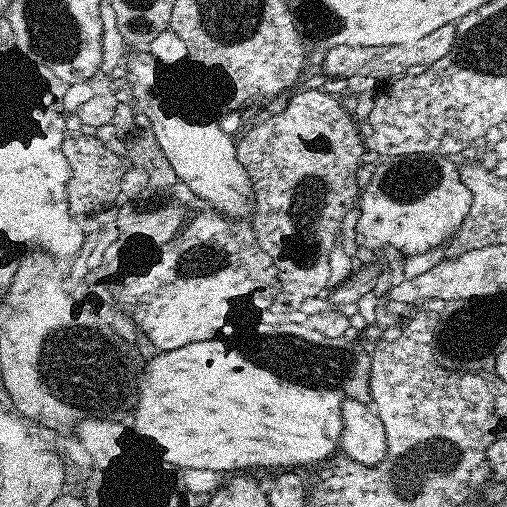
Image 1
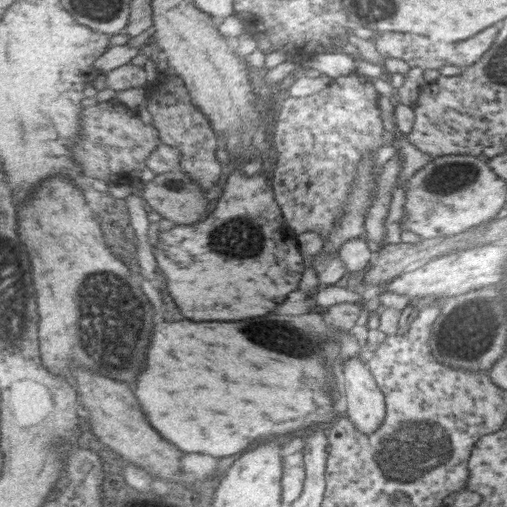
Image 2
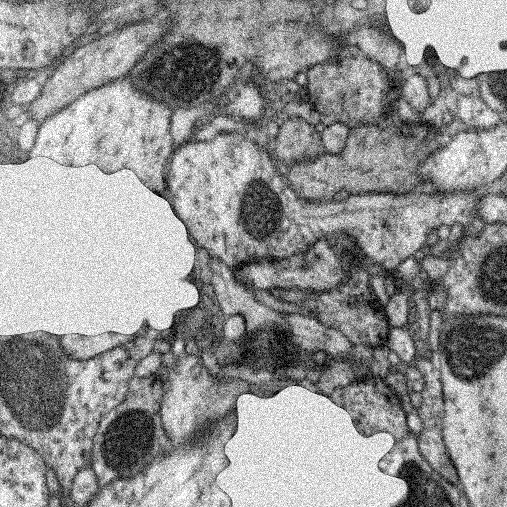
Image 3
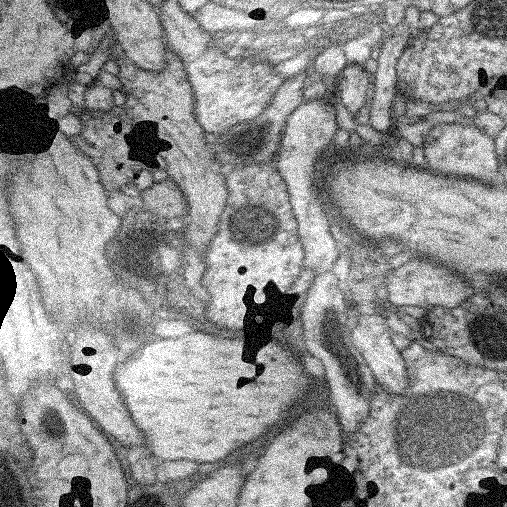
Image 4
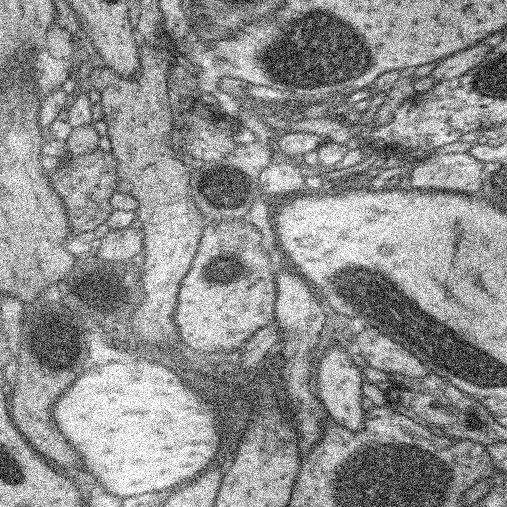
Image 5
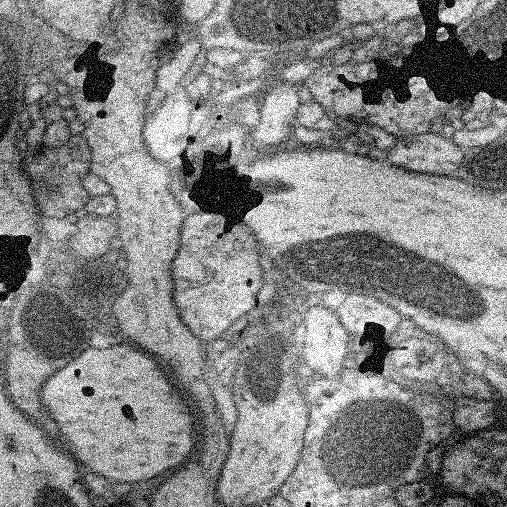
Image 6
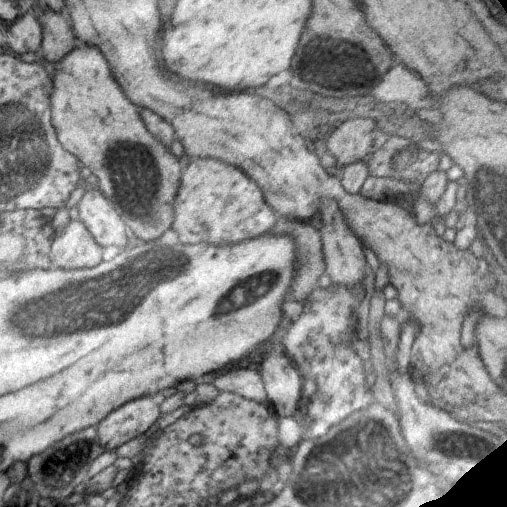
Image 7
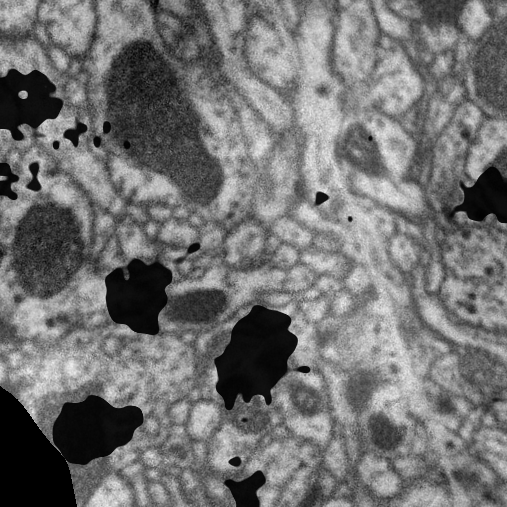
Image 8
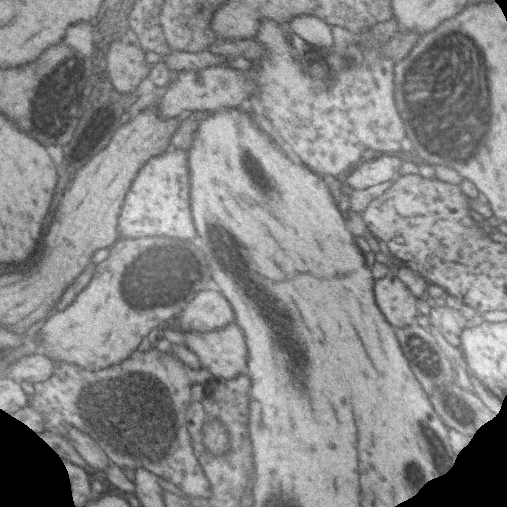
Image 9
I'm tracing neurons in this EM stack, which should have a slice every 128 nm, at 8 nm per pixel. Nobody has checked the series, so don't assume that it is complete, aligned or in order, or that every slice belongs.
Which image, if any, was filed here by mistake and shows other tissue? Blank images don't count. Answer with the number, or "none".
8

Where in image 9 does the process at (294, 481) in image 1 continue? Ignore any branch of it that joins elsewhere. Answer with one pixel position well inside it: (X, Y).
(5, 398)

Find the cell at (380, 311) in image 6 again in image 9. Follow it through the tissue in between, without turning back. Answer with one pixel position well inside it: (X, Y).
(223, 354)

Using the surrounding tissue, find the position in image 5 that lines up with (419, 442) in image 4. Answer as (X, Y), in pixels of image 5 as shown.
(383, 502)

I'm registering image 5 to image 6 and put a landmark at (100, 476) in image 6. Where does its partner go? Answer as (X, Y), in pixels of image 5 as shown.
(96, 496)

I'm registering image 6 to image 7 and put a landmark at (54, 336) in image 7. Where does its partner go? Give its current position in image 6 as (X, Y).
(431, 265)

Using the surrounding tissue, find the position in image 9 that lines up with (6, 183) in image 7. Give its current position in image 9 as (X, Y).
(161, 430)

